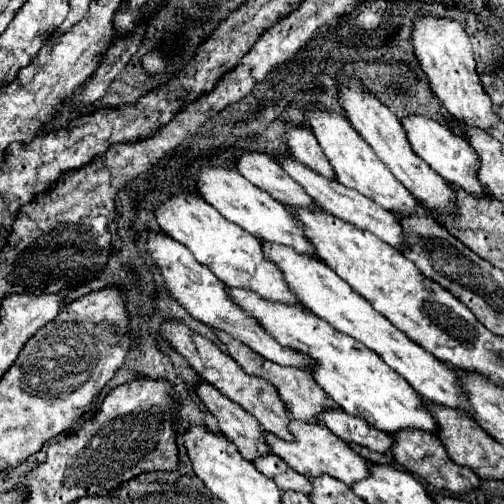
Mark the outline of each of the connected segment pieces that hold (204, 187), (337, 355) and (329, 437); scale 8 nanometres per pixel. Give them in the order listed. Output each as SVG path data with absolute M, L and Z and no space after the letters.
M202 166L196 176L196 186L198 186L198 192L202 194L202 198L208 204L212 204L226 220L238 224L240 228L244 228L258 240L268 240L268 242L272 240L276 244L296 248L296 252L306 252L308 256L314 256L312 244L306 242L306 238L300 230L300 222L296 222L296 218L292 218L290 210L284 204L280 204L278 200L274 200L270 194L266 194L264 190L254 186L252 182L248 182L244 176L240 176L238 170L228 170L222 166Z
M226 288L226 292L232 298L232 302L238 304L248 316L258 320L262 328L282 348L302 352L314 362L310 370L314 382L344 412L364 418L370 426L376 426L376 430L384 430L388 434L396 430L404 430L404 428L436 432L436 422L430 418L420 396L412 390L412 386L404 378L400 378L394 370L384 366L384 362L380 362L380 358L376 358L372 350L368 350L366 346L360 346L360 342L356 342L354 338L348 338L346 334L332 330L328 322L316 318L314 314L308 314L298 304L272 302L244 288Z
M290 420L288 430L294 436L292 442L284 442L278 436L274 436L272 432L264 432L264 440L266 440L270 452L276 454L278 458L282 458L296 472L300 472L300 474L304 474L308 478L320 476L320 474L330 474L330 476L342 480L348 486L352 482L356 482L356 480L366 478L366 474L368 474L368 462L362 456L358 456L344 440L336 438L324 424L310 424L310 422Z

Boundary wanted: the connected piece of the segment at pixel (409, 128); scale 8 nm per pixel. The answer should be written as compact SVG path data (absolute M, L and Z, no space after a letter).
M414 114L414 116L406 116L400 120L408 142L414 150L416 156L420 156L436 174L440 174L444 180L462 186L464 190L472 192L472 194L484 194L484 188L480 186L478 178L476 178L476 152L472 152L472 148L468 146L468 142L462 142L460 136L456 136L452 130L448 130L446 126L438 124L432 118Z

